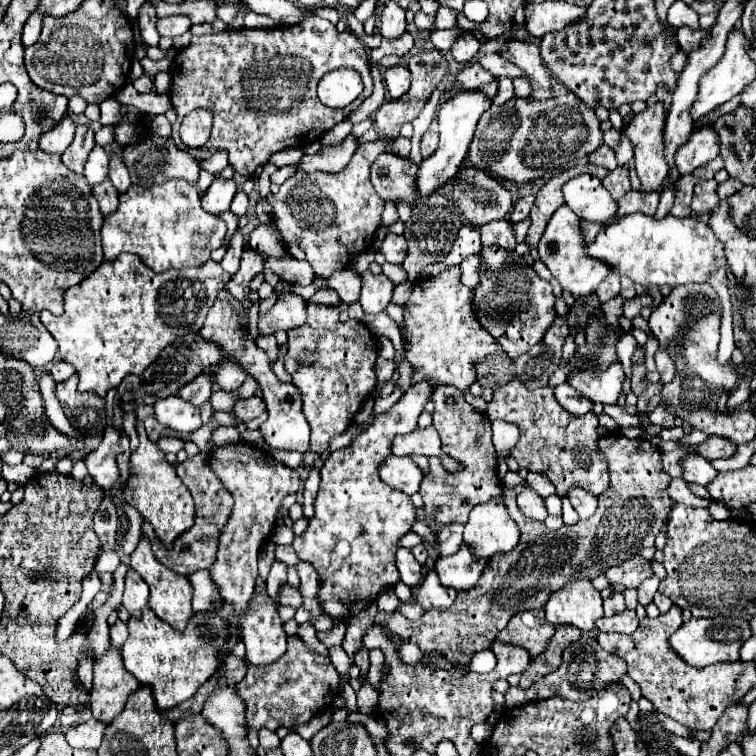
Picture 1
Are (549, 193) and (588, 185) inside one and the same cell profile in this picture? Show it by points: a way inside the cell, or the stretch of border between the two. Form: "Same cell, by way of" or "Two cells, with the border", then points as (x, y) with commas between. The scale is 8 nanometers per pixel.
Two cells, with the border (564, 202), (563, 187), (564, 184), (568, 182), (568, 180), (571, 180), (576, 176), (588, 173), (594, 175), (596, 178), (599, 178), (602, 181)

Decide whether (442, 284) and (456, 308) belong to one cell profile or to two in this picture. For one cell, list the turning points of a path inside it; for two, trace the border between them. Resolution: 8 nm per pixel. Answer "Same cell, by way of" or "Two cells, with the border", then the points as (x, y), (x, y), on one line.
Same cell, by way of (445, 296)

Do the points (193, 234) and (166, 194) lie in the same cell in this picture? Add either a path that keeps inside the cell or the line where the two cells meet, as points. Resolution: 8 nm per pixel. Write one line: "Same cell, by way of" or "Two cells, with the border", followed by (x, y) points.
Same cell, by way of (182, 216)

